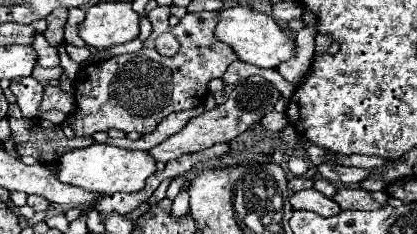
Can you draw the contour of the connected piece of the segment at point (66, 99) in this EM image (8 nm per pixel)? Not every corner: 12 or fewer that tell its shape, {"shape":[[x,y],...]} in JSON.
{"shape":[[47,85],[39,113],[49,109],[69,115],[75,109],[73,95]]}

